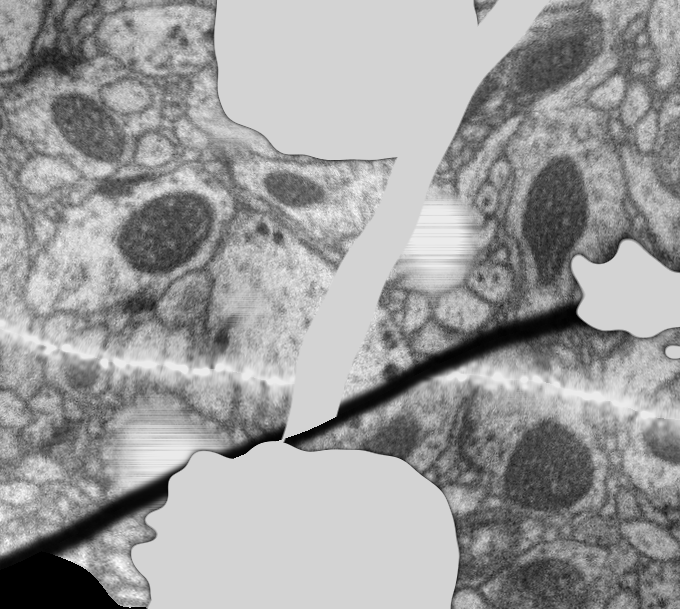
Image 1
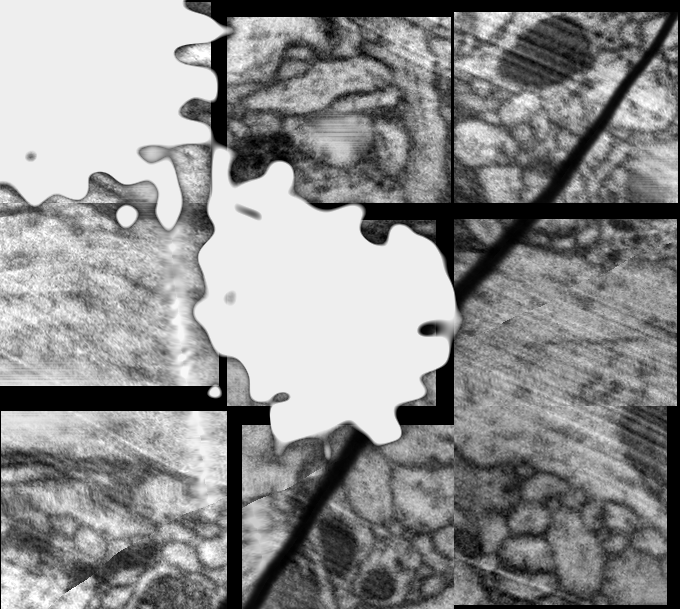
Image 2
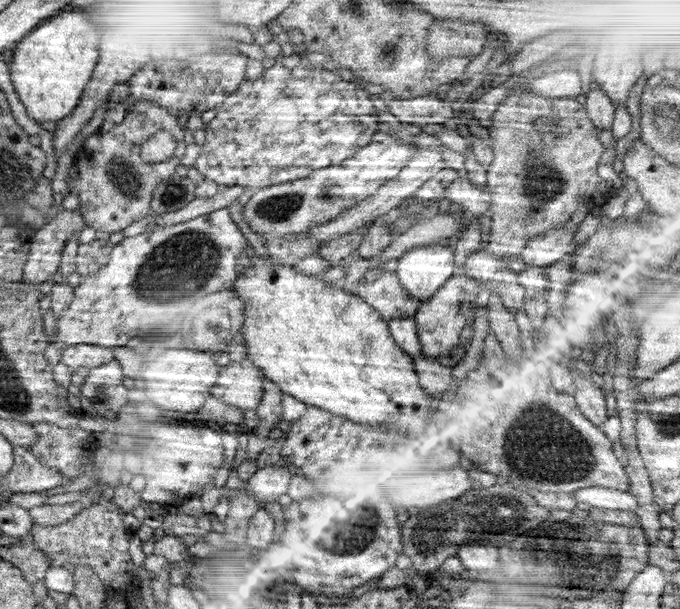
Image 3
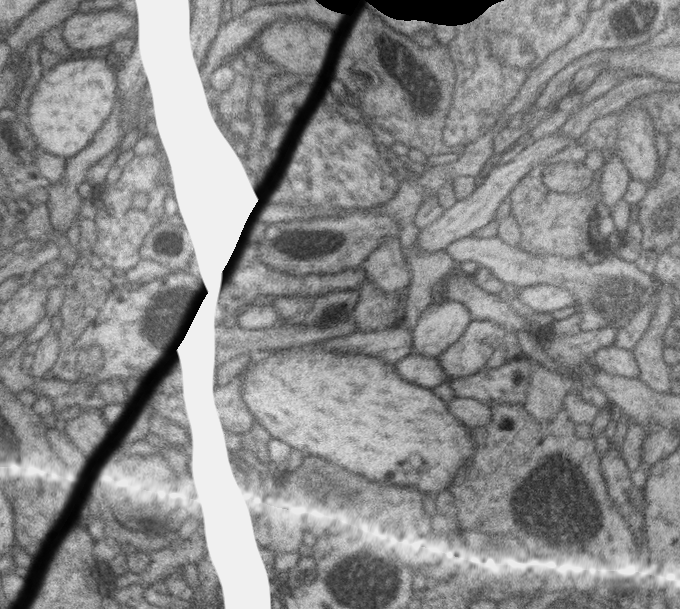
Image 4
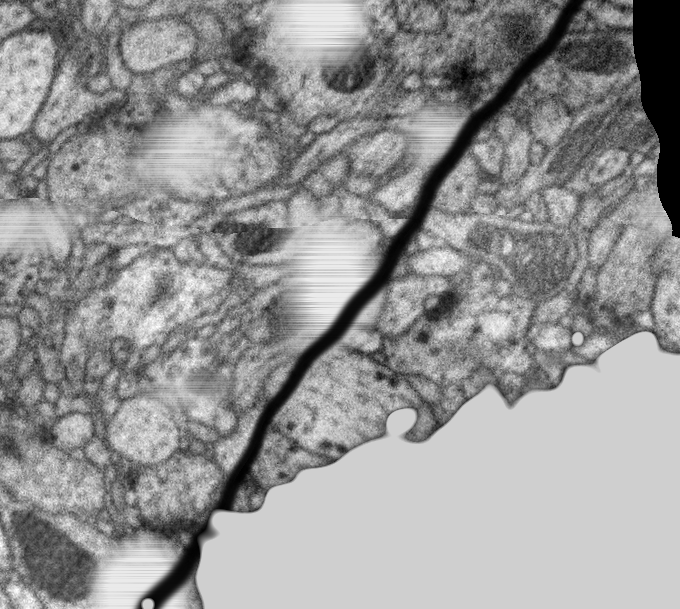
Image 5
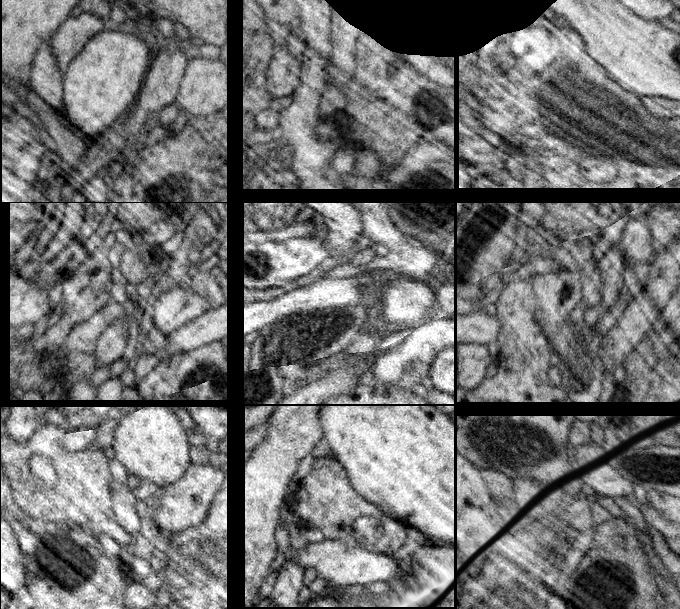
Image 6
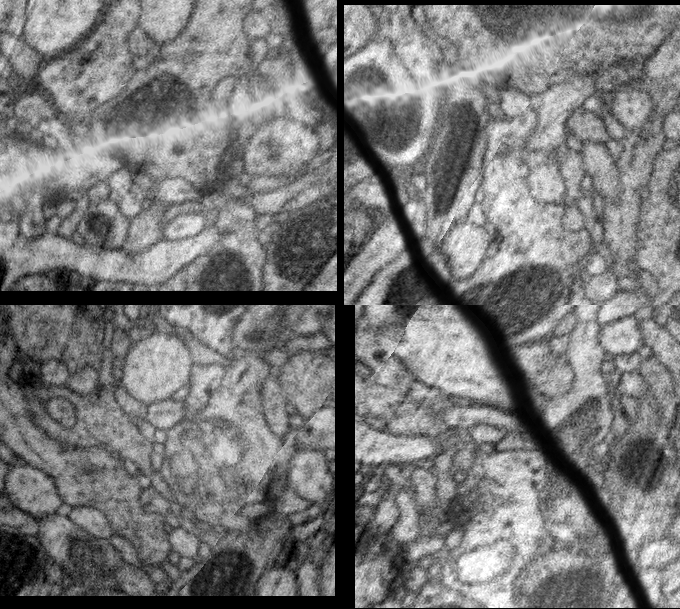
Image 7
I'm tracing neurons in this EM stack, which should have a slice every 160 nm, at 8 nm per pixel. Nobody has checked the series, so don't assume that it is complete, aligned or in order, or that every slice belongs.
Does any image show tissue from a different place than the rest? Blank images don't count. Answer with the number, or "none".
2

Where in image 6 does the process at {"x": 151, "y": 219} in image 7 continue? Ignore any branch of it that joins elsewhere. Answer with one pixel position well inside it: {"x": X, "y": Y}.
{"x": 112, "y": 344}

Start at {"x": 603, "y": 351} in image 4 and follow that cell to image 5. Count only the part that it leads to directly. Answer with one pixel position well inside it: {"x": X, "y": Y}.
{"x": 552, "y": 337}

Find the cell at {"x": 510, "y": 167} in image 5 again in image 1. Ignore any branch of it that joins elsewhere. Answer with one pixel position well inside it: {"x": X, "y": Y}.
{"x": 637, "y": 103}

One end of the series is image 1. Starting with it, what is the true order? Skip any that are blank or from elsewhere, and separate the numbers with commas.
1, 3, 4, 5, 6, 7

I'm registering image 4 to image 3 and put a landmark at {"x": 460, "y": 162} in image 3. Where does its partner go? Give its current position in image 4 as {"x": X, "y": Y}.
{"x": 483, "y": 221}

